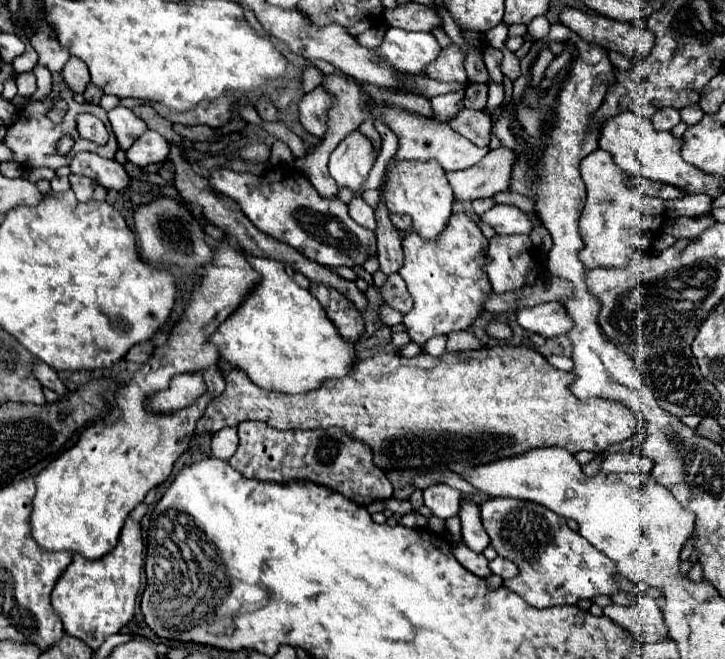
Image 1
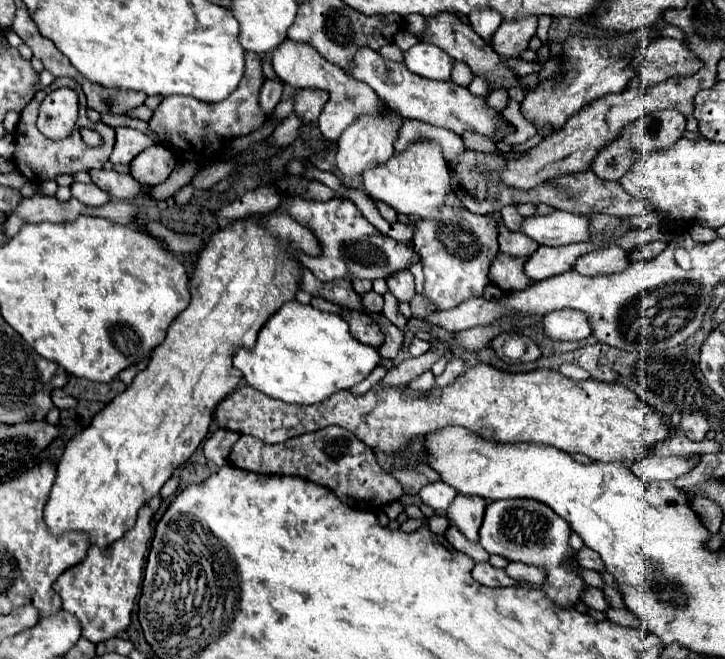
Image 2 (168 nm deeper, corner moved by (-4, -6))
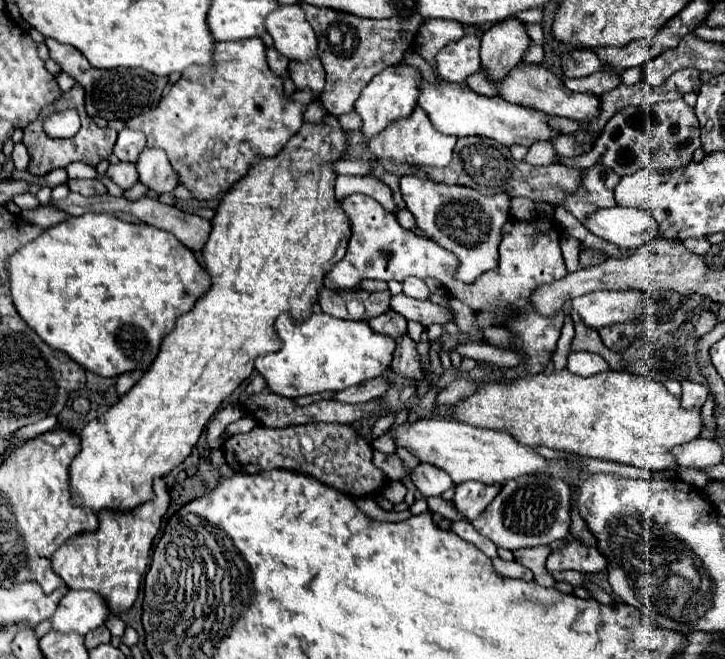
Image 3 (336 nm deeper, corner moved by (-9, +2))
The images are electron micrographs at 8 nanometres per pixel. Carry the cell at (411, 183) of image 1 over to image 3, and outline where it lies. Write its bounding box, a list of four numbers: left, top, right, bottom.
[369,108,457,166]

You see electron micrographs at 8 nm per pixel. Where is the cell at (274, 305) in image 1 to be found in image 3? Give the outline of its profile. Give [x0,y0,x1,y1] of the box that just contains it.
[255,314,395,398]

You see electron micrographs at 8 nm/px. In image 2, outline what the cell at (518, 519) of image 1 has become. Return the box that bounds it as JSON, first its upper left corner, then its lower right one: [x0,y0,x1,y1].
[480,500,584,608]

